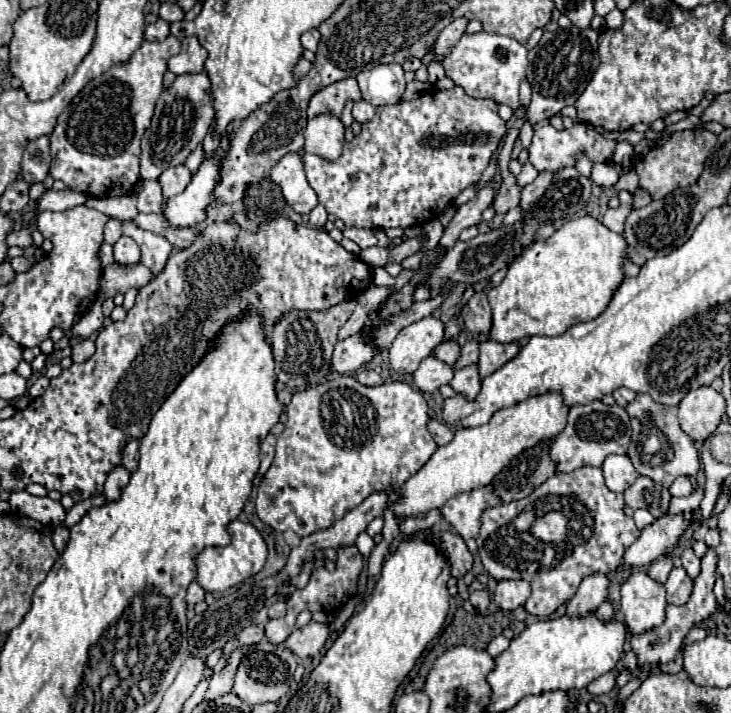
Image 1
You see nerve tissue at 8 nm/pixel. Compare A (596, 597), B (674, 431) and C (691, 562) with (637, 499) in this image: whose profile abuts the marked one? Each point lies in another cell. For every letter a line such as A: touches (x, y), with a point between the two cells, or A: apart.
A: apart
B: touches (655, 481)
C: apart

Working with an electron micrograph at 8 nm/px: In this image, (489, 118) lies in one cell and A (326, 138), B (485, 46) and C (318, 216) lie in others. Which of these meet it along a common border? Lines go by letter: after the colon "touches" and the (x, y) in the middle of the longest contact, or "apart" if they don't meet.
A: touches (323, 157)
B: touches (476, 96)
C: touches (324, 207)

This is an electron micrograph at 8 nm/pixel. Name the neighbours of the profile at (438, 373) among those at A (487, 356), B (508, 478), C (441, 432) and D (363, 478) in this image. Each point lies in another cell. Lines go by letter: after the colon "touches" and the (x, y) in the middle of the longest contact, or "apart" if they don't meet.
A: apart
B: apart
C: apart
D: touches (419, 390)

